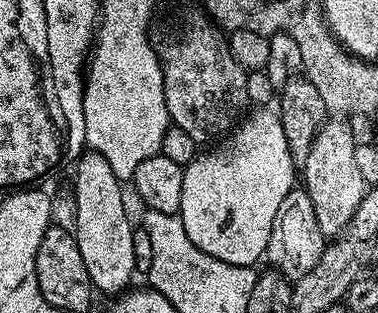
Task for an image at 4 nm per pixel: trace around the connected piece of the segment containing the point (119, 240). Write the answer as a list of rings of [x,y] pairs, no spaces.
[[[87,151],[78,159],[74,174],[74,235],[93,287],[99,293],[116,296],[129,287],[128,282],[137,269],[134,224],[124,204],[124,186],[107,159],[98,152]]]

